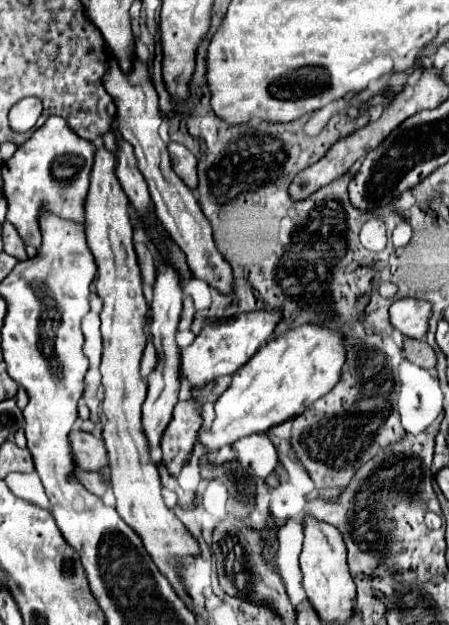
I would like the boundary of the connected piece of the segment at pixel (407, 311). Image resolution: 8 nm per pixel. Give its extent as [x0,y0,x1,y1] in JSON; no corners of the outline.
[389,297,431,339]

